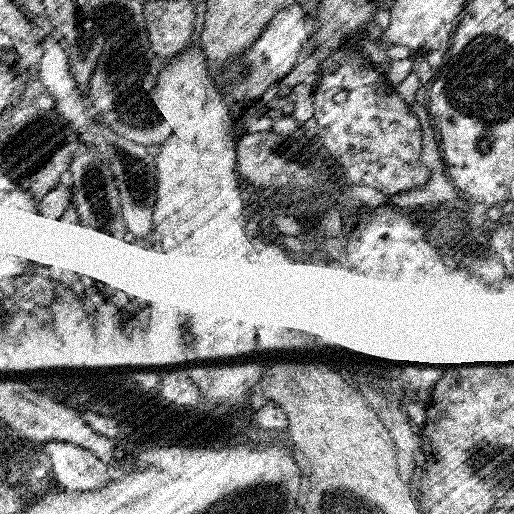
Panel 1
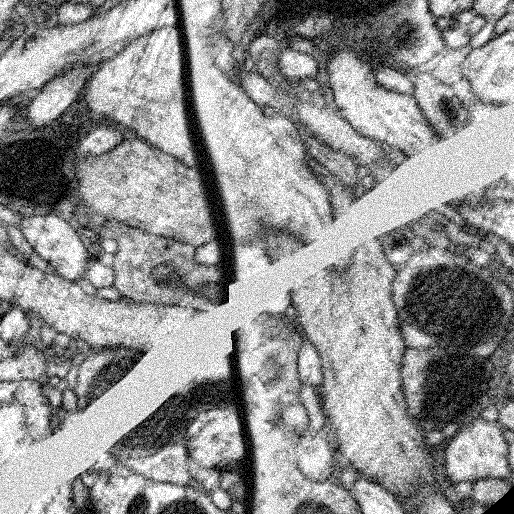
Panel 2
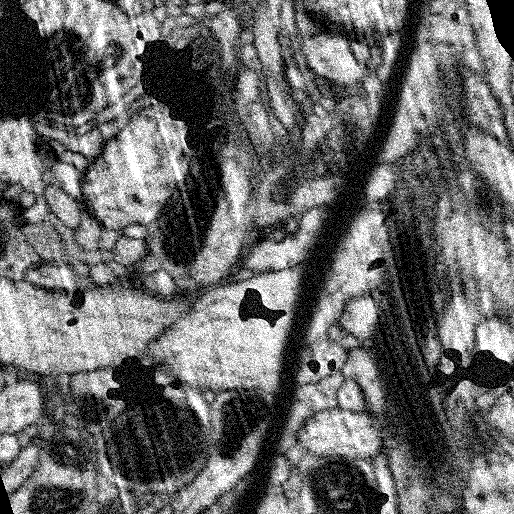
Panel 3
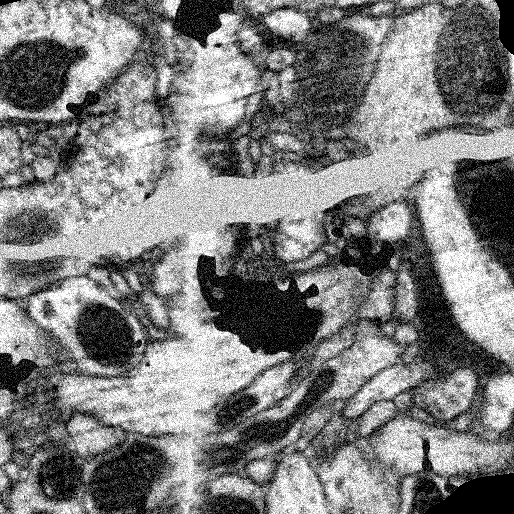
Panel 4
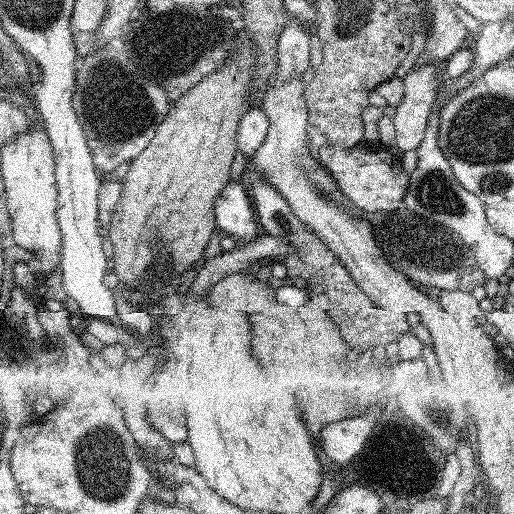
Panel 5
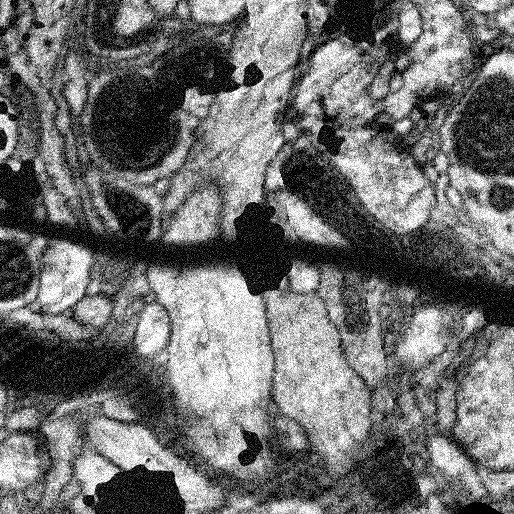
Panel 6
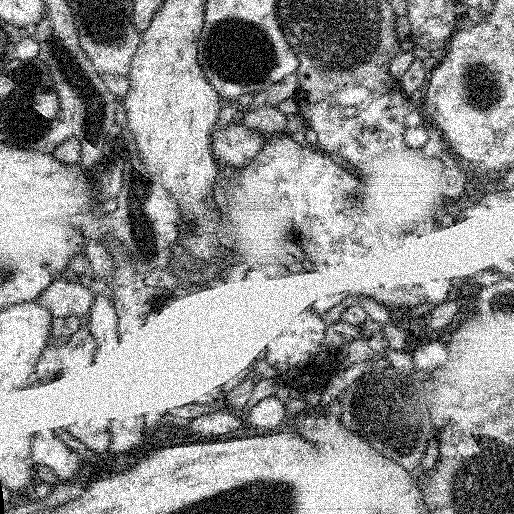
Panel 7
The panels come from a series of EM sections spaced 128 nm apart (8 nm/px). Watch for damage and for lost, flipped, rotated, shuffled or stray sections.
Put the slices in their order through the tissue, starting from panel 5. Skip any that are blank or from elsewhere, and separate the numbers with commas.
5, 2, 6, 3, 1, 4, 7

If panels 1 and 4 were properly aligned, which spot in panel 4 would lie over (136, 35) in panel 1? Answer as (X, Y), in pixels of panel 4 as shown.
(114, 457)

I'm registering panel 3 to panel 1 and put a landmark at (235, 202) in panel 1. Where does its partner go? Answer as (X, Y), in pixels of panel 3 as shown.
(255, 283)

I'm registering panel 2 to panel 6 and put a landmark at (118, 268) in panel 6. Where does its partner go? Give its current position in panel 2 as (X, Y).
(314, 110)

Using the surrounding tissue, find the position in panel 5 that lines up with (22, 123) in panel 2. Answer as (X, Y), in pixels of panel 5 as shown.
(372, 509)

